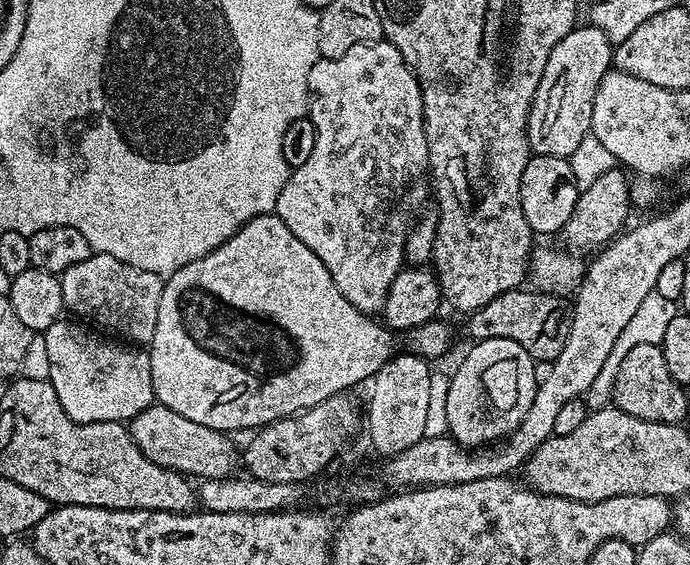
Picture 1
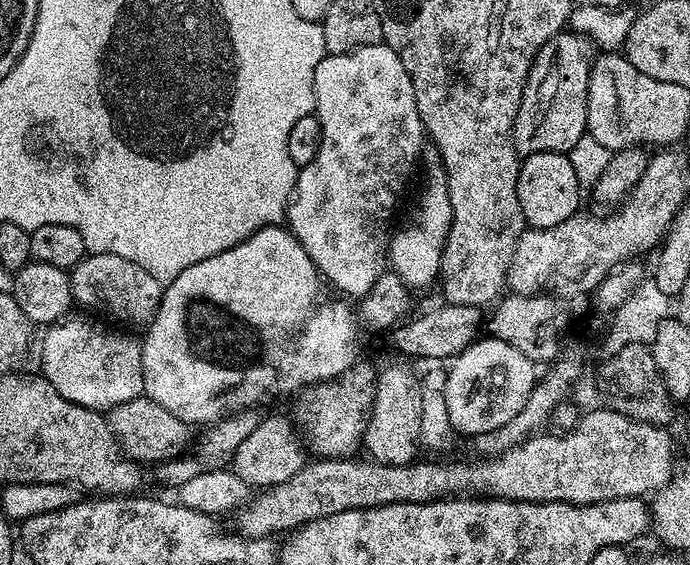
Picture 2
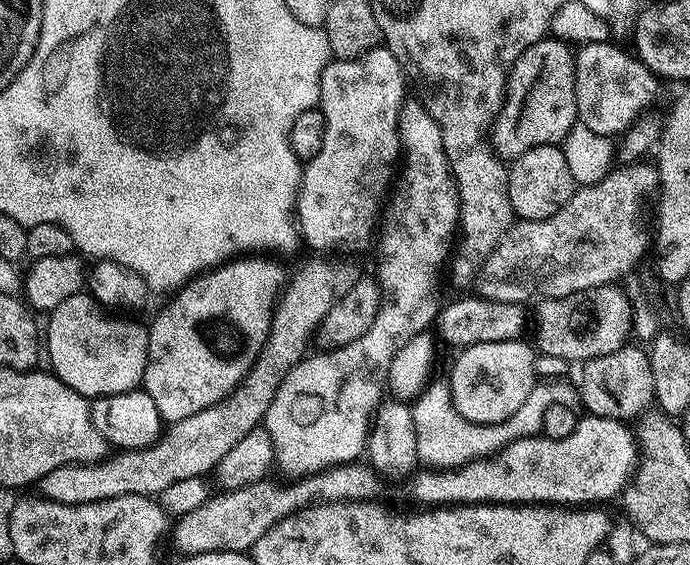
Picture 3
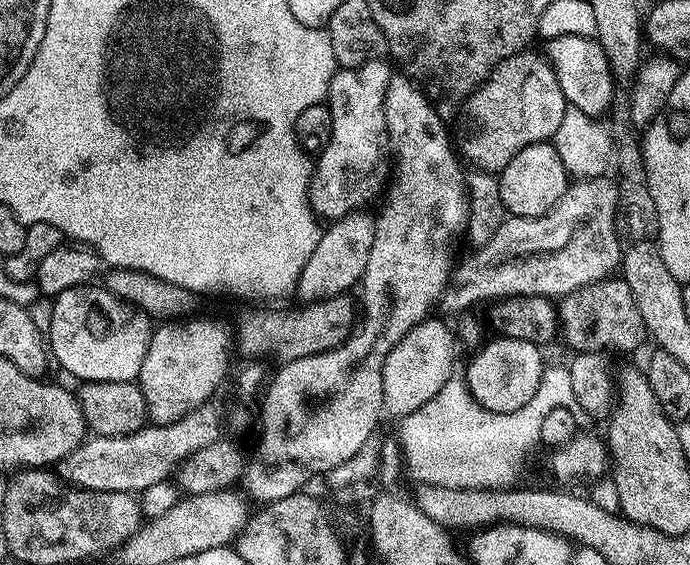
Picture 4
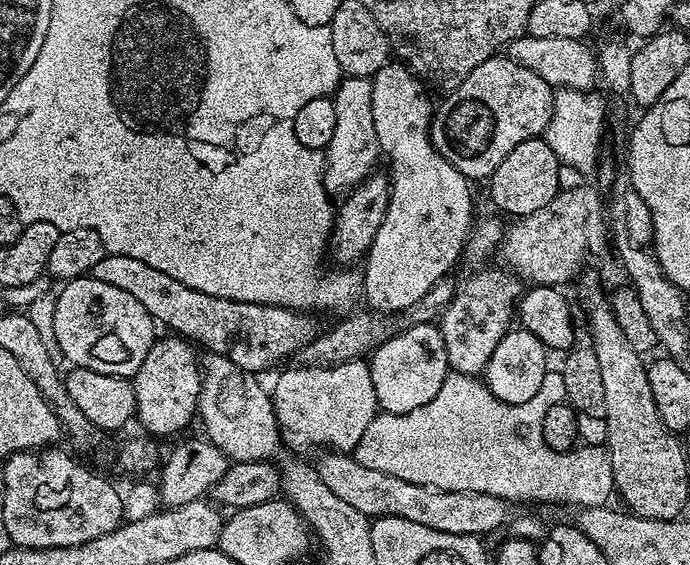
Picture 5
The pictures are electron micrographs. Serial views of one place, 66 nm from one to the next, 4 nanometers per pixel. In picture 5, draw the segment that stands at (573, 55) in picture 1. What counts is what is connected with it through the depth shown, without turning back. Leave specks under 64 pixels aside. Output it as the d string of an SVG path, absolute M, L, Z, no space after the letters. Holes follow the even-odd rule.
M506 54L491 56L486 62L474 66L466 78L455 85L457 88L441 104L435 105L430 129L432 143L438 154L467 176L469 181L487 181L494 174L502 158L522 142L539 137L552 117L554 88L526 66L514 62Z

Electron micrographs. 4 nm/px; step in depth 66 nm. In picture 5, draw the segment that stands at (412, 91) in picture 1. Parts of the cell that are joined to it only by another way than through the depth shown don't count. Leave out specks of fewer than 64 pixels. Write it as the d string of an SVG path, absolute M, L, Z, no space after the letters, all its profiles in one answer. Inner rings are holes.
M349 76L341 79L334 93L334 138L326 149L324 186L336 194L339 188L356 190L372 172L376 156L381 155L380 144L374 134L372 113L372 81L366 76Z

